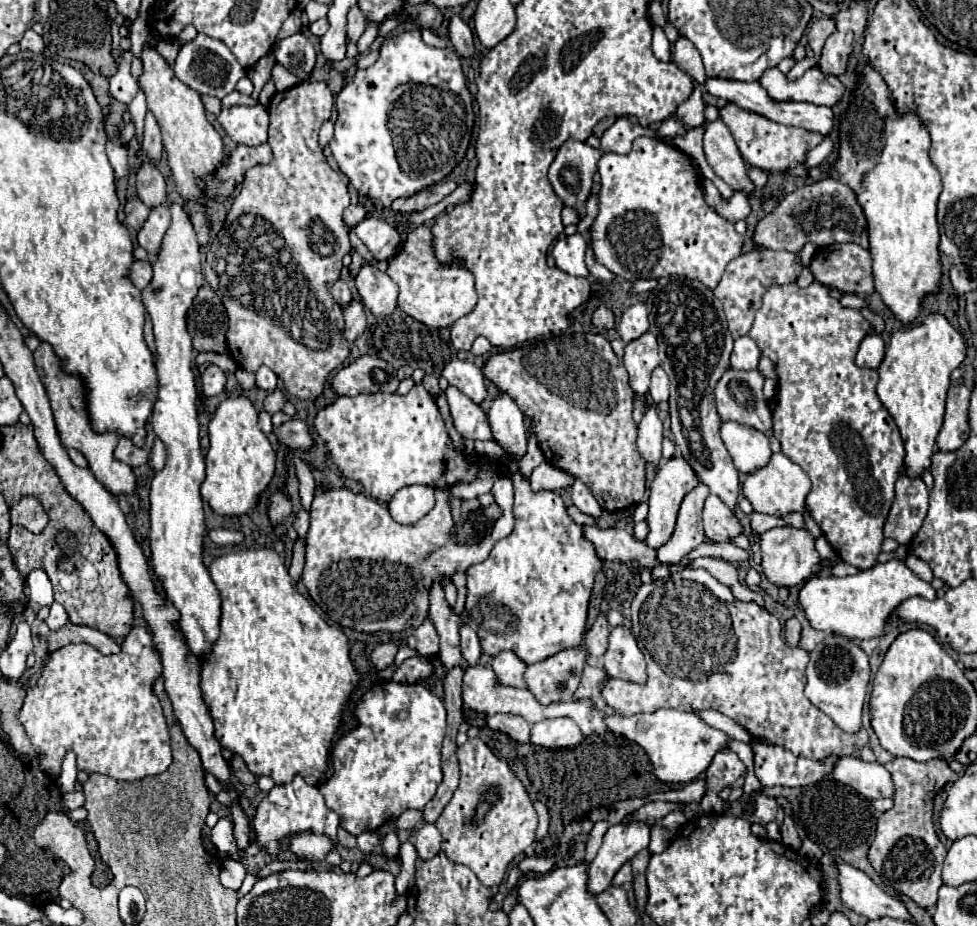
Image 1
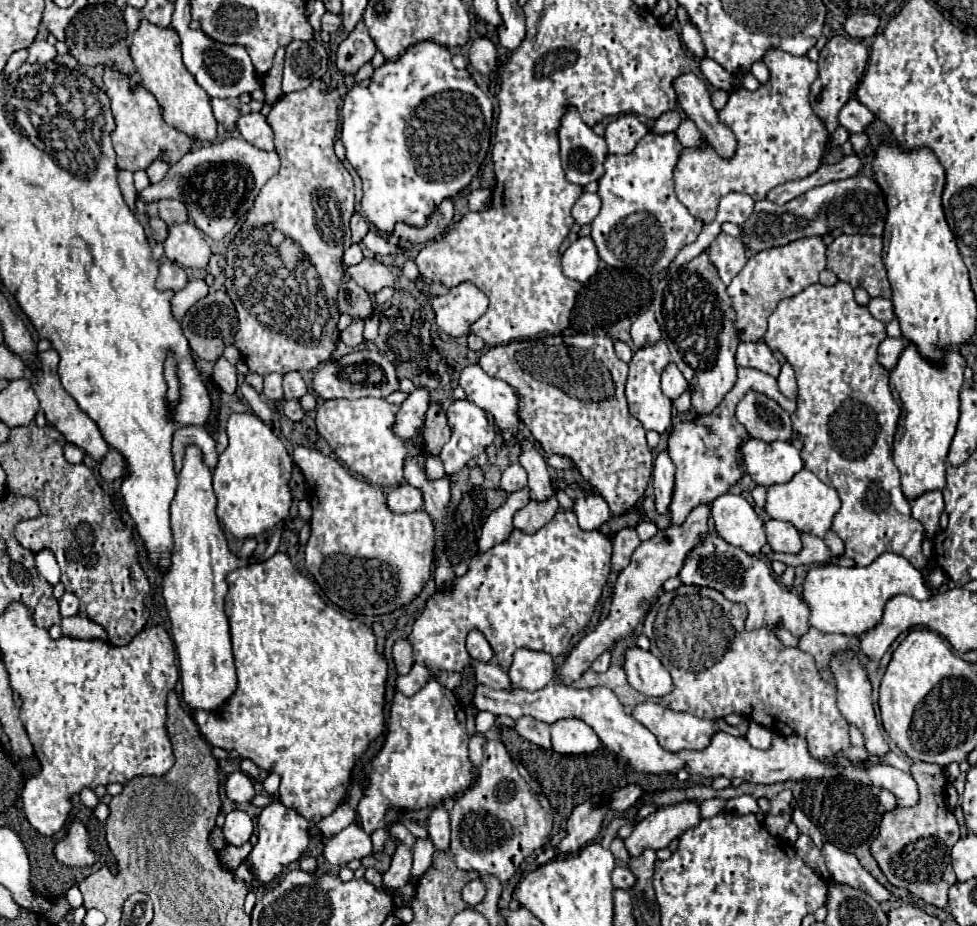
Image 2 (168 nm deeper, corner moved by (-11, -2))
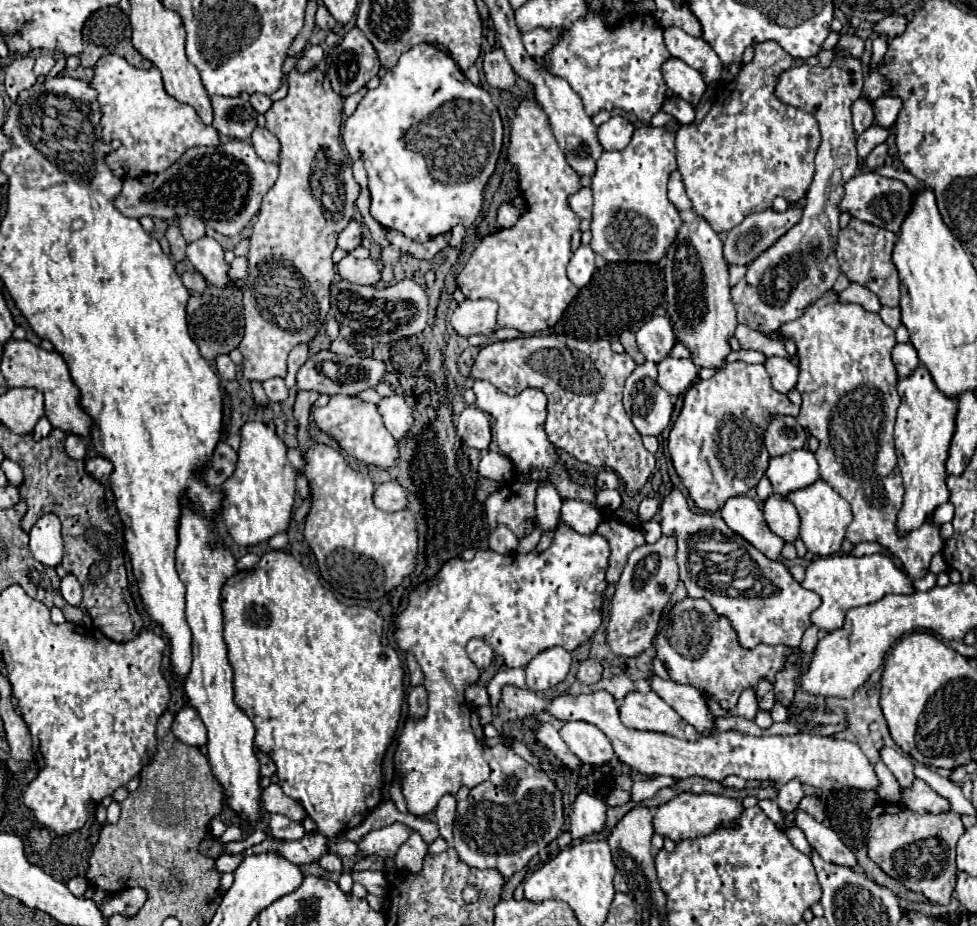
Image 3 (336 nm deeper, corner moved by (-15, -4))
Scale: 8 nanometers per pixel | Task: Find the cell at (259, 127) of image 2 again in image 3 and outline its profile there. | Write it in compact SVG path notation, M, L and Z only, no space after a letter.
M256 127L250 135L252 139L252 145L256 149L256 153L260 155L260 159L264 161L272 161L276 163L278 161L278 155L280 155L280 141L264 127Z

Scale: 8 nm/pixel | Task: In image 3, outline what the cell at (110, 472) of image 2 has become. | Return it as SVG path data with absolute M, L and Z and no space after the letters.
M94 457L94 459L88 459L86 461L86 471L90 475L94 475L96 479L104 479L104 477L108 477L114 471L114 467L112 467L112 463L108 459Z

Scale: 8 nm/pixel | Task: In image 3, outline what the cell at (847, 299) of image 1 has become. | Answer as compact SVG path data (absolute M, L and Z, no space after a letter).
M882 307L880 317L892 329L896 329L900 325L900 309L898 307Z

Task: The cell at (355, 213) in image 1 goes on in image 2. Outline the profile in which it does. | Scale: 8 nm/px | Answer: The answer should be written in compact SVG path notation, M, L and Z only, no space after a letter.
M354 213L350 229L352 229L352 243L360 243L362 237L368 233L368 221L360 213Z

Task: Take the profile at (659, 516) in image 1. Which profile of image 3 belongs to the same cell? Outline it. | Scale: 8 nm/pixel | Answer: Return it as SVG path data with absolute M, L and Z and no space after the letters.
M734 361L712 379L698 381L686 391L682 413L670 429L668 449L680 481L698 509L714 513L726 499L744 495L758 485L770 459L764 447L764 429L776 413L796 417L798 407L784 393L772 389L764 365Z

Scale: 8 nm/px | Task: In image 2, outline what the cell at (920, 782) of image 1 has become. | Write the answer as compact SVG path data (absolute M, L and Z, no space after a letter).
M914 763L912 777L920 789L918 805L886 811L882 815L878 837L872 841L870 851L894 887L908 889L930 905L946 907L948 889L956 883L956 875L950 865L950 849L960 839L958 821L944 799L946 777L942 773L942 767L932 763Z

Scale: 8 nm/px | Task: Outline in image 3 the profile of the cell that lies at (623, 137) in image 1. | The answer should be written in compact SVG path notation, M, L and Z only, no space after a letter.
M612 117L610 121L598 127L598 139L604 151L620 151L624 149L634 135L634 125L624 117Z

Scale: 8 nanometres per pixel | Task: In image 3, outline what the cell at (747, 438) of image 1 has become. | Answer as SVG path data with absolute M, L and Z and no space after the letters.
M796 449L780 457L770 457L766 477L770 479L774 493L786 495L812 485L820 475L814 453L808 449Z

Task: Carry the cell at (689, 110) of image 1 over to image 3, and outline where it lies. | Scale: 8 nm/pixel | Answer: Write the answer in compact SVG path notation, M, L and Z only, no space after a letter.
M668 59L662 67L662 75L670 93L676 93L680 99L692 103L694 107L706 91L706 83L702 75L680 59Z

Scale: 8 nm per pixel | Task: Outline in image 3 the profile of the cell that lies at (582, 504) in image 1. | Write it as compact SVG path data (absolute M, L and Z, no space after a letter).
M566 499L562 505L562 521L570 525L574 531L590 535L596 533L598 525L602 523L602 513L586 501Z

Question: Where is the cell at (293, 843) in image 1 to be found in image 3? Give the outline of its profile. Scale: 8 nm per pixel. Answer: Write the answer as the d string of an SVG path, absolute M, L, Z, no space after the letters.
M394 823L392 827L384 827L378 831L370 831L366 833L360 841L358 841L358 853L356 857L368 857L368 855L380 855L380 857L394 857L398 847L408 839L410 829Z

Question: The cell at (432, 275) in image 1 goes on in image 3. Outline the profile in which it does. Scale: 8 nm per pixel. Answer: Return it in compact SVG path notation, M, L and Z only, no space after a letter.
M466 299L450 315L450 325L462 337L476 333L492 335L496 327L496 311L498 303L492 299Z

